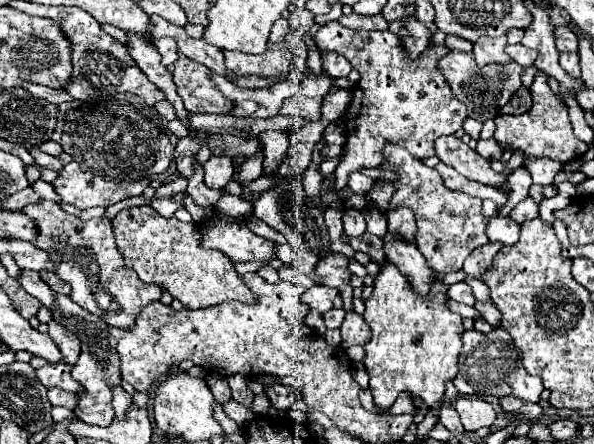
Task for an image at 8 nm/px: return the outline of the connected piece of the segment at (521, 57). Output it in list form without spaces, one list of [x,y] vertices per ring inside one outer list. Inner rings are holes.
[[[513,44],[513,46],[507,46],[505,50],[507,50],[507,54],[509,54],[521,68],[529,68],[529,66],[535,64],[537,52],[525,48],[523,44]]]

